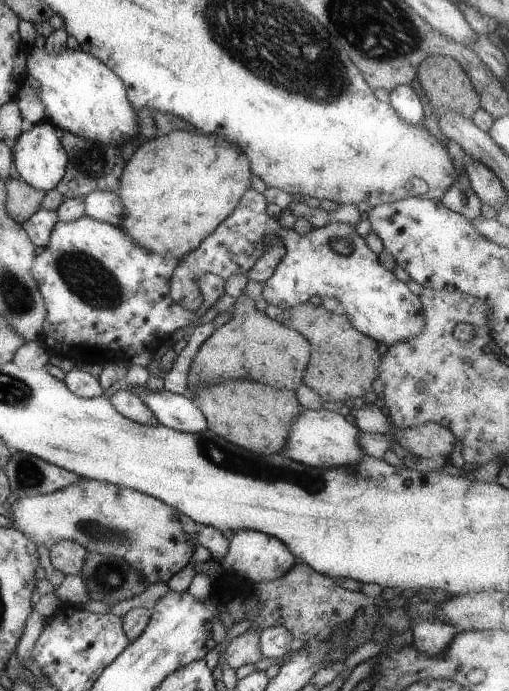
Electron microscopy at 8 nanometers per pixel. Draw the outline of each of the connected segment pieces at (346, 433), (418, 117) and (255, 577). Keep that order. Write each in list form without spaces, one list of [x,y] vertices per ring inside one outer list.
[[[327,409],[302,410],[296,416],[296,420],[290,426],[286,448],[282,455],[304,466],[320,468],[320,470],[346,468],[348,464],[356,466],[366,456],[360,448],[359,428],[344,419],[339,412]]]
[[[400,84],[393,88],[388,102],[396,110],[400,120],[404,120],[408,126],[424,124],[422,100],[409,84]]]
[[[238,530],[228,541],[228,554],[221,565],[225,573],[236,575],[237,583],[255,584],[282,578],[298,559],[278,538],[253,530]]]

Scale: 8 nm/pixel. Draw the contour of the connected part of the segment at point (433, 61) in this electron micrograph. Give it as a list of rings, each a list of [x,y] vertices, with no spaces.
[[[429,56],[418,67],[417,77],[433,110],[447,108],[470,114],[470,110],[481,108],[471,80],[450,56]]]

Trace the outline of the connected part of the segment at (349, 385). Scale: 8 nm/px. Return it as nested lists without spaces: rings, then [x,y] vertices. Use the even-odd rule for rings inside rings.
[[[306,302],[300,306],[284,309],[280,322],[299,332],[312,347],[304,376],[304,385],[314,389],[324,401],[350,404],[372,390],[372,382],[378,376],[380,354],[378,343],[356,330],[343,313],[330,312],[324,306]]]

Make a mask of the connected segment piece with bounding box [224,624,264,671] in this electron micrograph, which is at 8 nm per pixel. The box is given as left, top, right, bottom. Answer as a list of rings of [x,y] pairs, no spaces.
[[[254,624],[246,632],[235,637],[224,650],[226,664],[235,671],[245,664],[256,664],[264,656],[260,652],[260,634],[262,630],[254,628]]]

